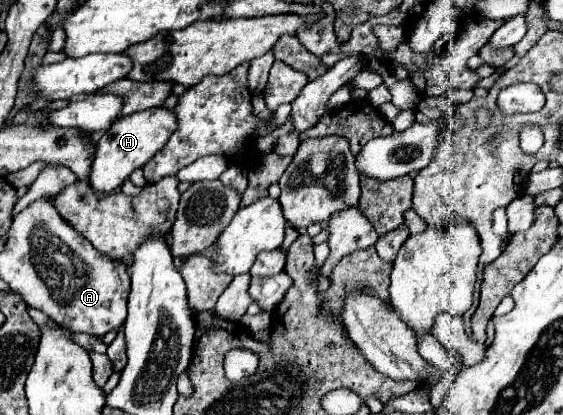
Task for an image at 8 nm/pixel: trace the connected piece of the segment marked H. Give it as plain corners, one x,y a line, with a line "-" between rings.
150,107
116,119
116,123
112,123
112,127
98,139
90,171
90,185
102,193
116,191
136,167
144,167
166,145
170,135
176,131
176,125
176,113
166,107

